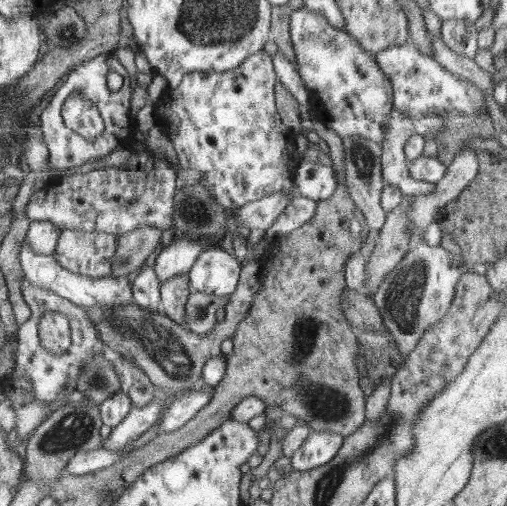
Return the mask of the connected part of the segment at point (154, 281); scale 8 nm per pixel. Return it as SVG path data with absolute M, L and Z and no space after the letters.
M143 267L134 280L134 303L145 311L161 312L162 284L155 267Z

